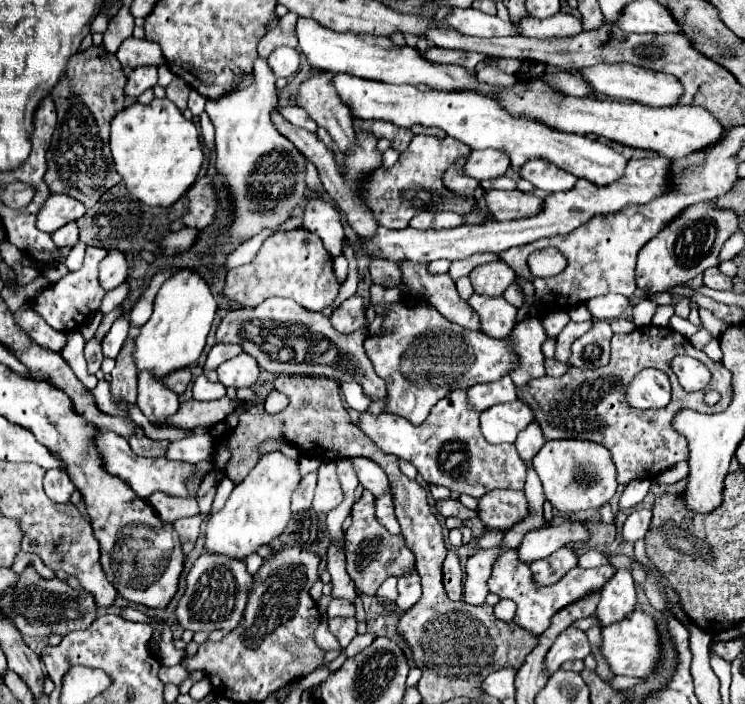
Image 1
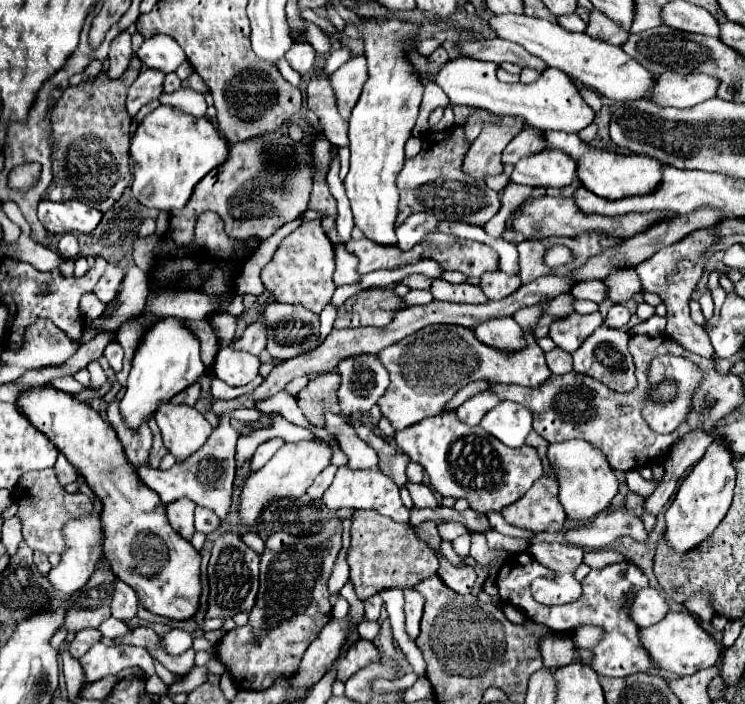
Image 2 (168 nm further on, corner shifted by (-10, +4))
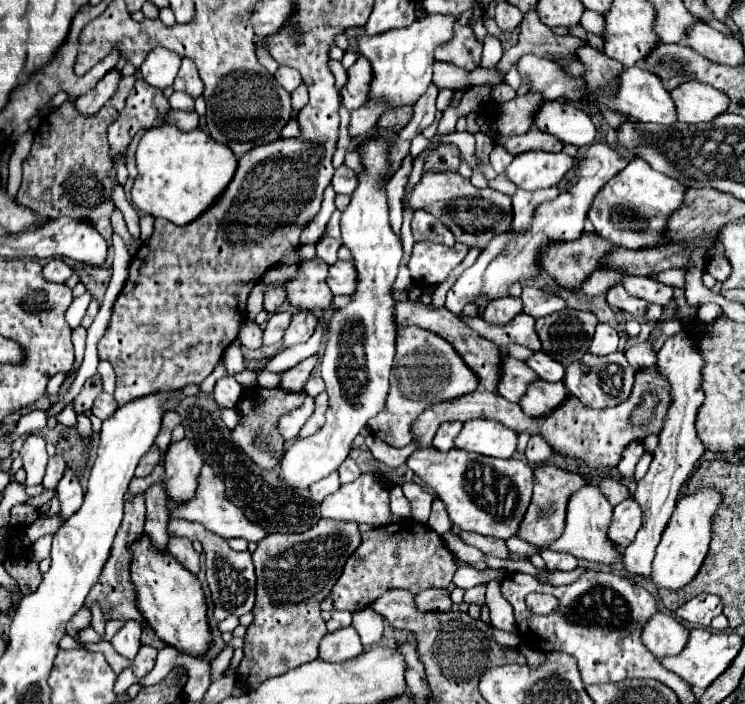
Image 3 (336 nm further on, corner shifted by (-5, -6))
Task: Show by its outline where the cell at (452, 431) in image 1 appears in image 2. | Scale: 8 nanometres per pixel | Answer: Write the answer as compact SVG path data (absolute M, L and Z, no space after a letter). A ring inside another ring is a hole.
M453 411L407 427L395 435L395 443L411 457L411 461L419 463L427 471L437 493L443 497L467 499L469 507L483 515L491 511L501 513L503 507L519 501L531 485L543 477L543 465L535 449L527 445L511 449L481 427L461 423Z

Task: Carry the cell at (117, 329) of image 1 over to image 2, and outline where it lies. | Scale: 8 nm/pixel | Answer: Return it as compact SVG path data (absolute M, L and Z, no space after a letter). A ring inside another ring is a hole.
M111 341L107 347L105 347L105 359L109 361L109 365L111 365L111 369L115 371L115 373L119 373L121 371L121 363L123 363L123 349L121 349L121 345L117 343L117 341Z

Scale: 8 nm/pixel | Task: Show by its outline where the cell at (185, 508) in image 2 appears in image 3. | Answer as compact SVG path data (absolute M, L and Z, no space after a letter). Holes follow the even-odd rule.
M170 535L170 541L168 541L168 547L166 547L180 563L184 563L186 567L190 567L190 571L196 575L198 573L198 553L192 549L192 543L190 539L186 537L176 537L176 535Z

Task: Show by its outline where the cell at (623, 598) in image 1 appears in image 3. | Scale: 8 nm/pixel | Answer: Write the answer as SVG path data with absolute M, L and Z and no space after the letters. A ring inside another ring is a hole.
M658 611L646 621L642 629L642 643L660 659L666 655L676 655L676 651L686 645L686 635L688 629L682 623Z

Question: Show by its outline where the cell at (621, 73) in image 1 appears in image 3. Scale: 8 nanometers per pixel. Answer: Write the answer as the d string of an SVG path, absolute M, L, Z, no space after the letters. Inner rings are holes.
M698 81L682 83L672 89L670 95L676 105L676 117L682 123L706 123L728 107L728 99L722 91Z

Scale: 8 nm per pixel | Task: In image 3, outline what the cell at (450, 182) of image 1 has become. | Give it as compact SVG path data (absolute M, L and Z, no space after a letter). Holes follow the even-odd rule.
M526 93L522 97L514 97L508 103L500 105L500 117L498 117L498 137L514 137L522 135L530 129L530 111L542 103L542 95L538 93Z

